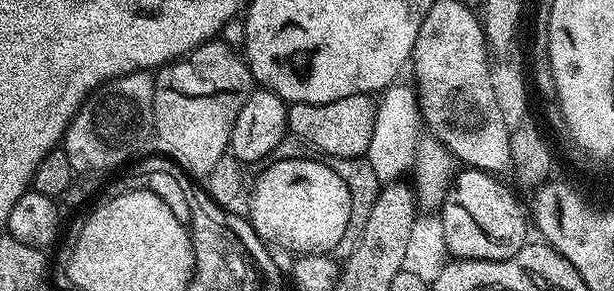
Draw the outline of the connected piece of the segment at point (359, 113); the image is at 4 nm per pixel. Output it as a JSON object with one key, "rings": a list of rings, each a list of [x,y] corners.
{"rings":[[[370,93],[344,95],[344,99],[332,99],[332,103],[319,105],[295,101],[286,110],[286,127],[311,150],[337,157],[365,158],[372,143],[372,131],[376,131],[377,110],[375,98]]]}

